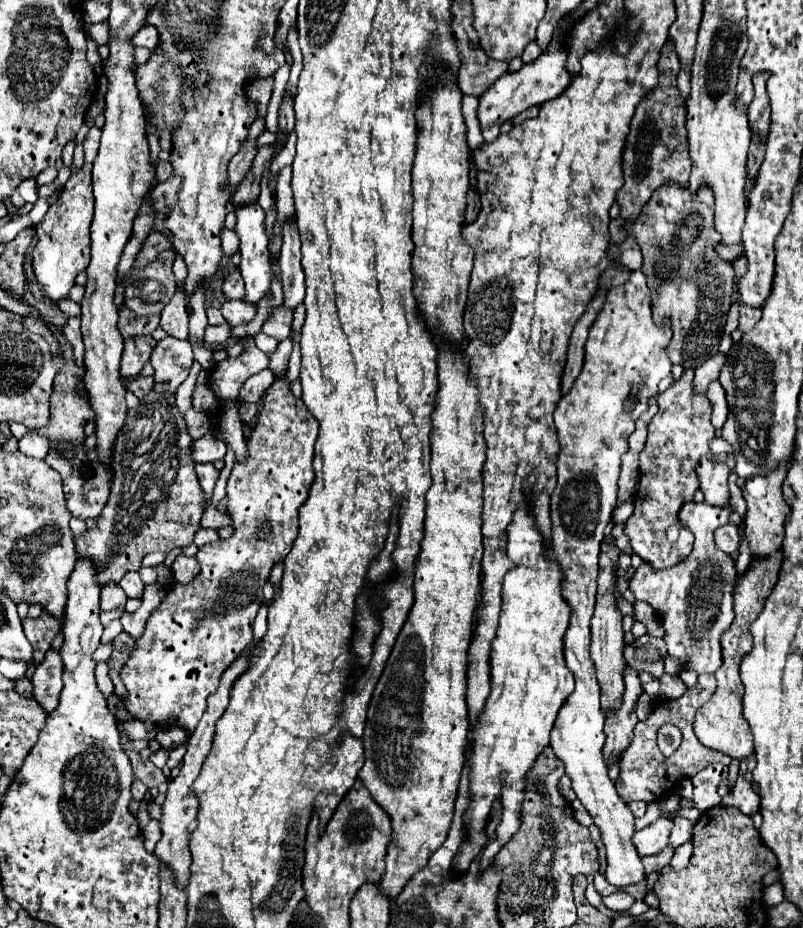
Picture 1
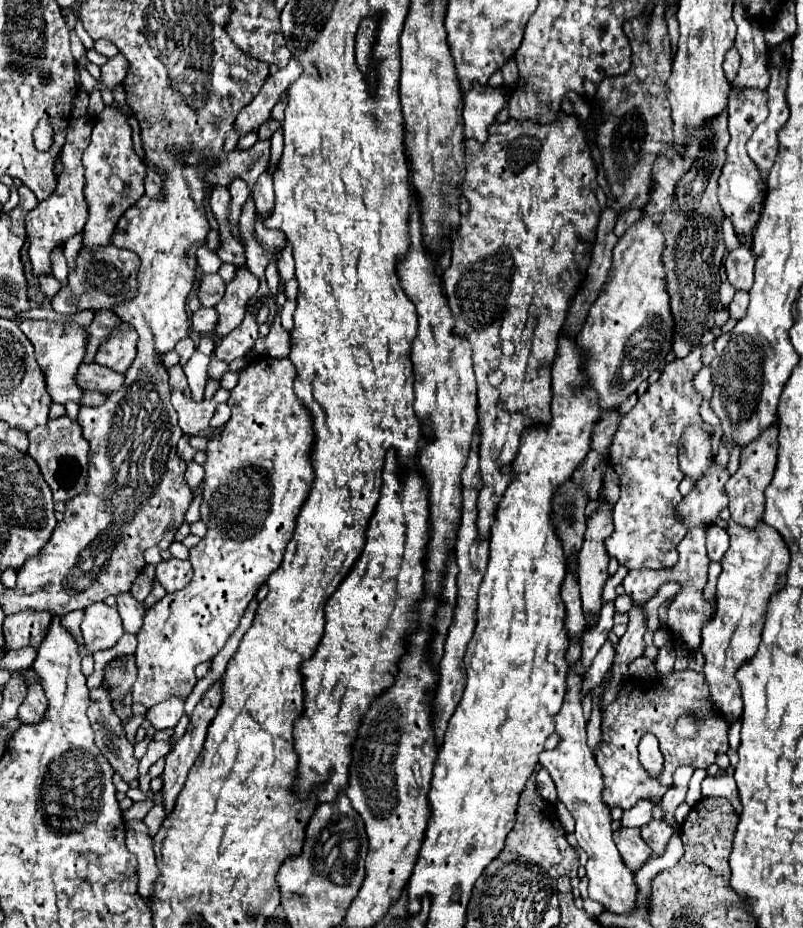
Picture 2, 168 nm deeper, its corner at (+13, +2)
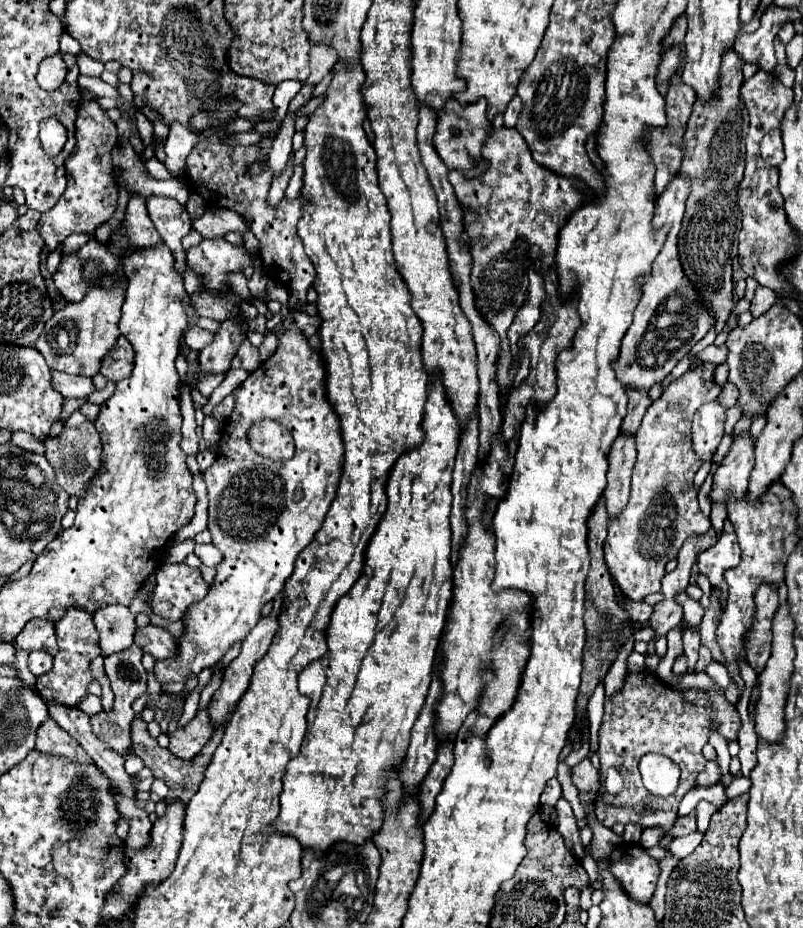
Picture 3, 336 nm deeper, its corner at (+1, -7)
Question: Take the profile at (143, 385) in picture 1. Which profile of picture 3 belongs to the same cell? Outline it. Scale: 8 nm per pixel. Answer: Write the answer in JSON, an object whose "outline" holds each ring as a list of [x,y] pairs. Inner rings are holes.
{"outline":[[[52,372],[54,388],[66,398],[88,398],[94,392],[92,378],[84,376],[68,376],[60,372]]]}

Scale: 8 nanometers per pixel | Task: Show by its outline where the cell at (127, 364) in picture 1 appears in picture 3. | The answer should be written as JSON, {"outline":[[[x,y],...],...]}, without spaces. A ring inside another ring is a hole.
{"outline":[[[120,336],[116,346],[102,358],[100,372],[112,382],[120,382],[130,376],[132,368],[134,368],[134,346],[124,336]]]}

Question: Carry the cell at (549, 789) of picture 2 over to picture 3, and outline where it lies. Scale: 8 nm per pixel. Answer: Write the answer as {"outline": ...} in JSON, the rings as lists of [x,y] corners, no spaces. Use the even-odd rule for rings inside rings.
{"outline":[[[552,778],[552,780],[546,784],[546,788],[544,788],[542,796],[540,796],[540,802],[546,804],[546,806],[556,806],[556,802],[558,802],[560,798],[562,798],[562,786],[560,786],[558,778]]]}

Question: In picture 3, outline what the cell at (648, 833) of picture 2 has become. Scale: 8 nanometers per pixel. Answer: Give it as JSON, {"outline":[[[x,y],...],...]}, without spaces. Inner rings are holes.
{"outline":[[[692,812],[690,816],[684,816],[684,818],[678,818],[674,822],[674,828],[670,830],[672,838],[678,838],[678,836],[686,836],[686,834],[692,834],[696,832],[696,814]]]}

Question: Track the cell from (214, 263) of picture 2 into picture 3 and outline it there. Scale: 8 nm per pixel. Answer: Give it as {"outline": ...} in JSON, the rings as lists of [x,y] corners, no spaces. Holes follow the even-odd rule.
{"outline":[[[228,272],[228,286],[234,288],[244,300],[248,300],[248,296],[250,296],[246,282],[248,282],[248,280],[246,280],[244,272]]]}

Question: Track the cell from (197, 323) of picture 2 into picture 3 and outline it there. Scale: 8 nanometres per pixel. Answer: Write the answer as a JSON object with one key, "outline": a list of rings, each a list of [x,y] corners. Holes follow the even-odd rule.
{"outline":[[[192,326],[184,334],[184,342],[192,350],[202,350],[206,344],[212,342],[212,338],[214,338],[214,334],[208,332],[208,330],[204,330],[204,328],[200,328],[200,326]]]}

